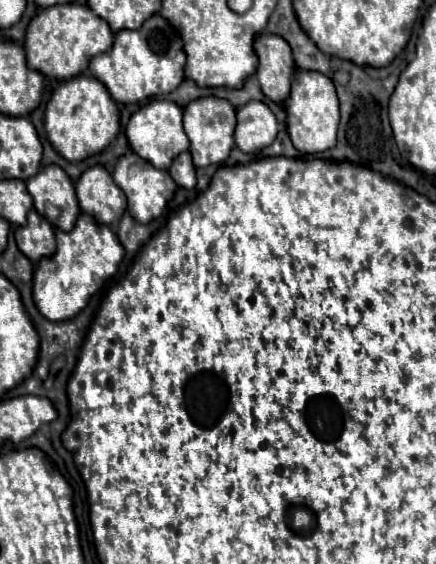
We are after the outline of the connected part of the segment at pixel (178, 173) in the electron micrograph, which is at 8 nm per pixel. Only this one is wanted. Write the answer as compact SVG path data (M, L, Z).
M181 153L175 157L171 169L169 169L173 181L179 185L179 187L185 187L185 189L193 189L195 187L195 165L191 161L191 155L189 153Z

